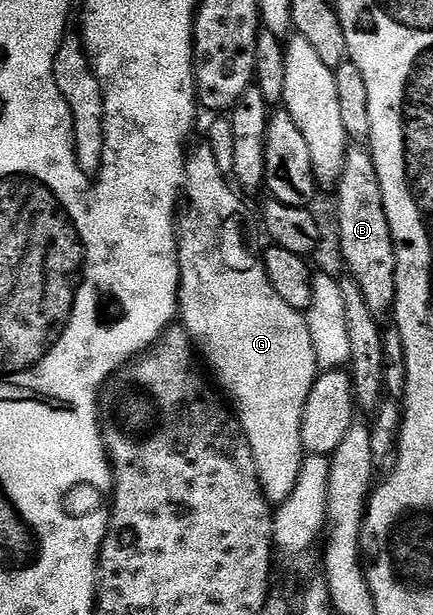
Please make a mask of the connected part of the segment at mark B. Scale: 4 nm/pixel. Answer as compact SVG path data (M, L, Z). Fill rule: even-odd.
M350 146L342 176L336 185L338 192L338 244L346 259L349 279L360 286L364 302L368 302L375 314L389 313L396 298L396 254L394 239L384 214L384 198L380 190L380 178L376 174L373 155L365 147ZM363 148L363 149L362 149Z

